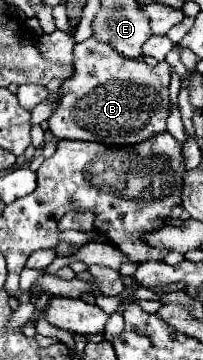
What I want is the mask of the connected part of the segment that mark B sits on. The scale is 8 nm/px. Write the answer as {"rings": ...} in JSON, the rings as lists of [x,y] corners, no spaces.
{"rings":[[[89,37],[83,43],[75,45],[73,65],[75,73],[61,85],[63,97],[59,99],[57,109],[49,117],[49,131],[57,139],[99,141],[103,145],[133,145],[151,137],[153,133],[165,131],[165,119],[169,115],[169,79],[171,79],[171,67],[165,61],[155,67],[135,63],[127,57],[121,57],[107,43]]]}

